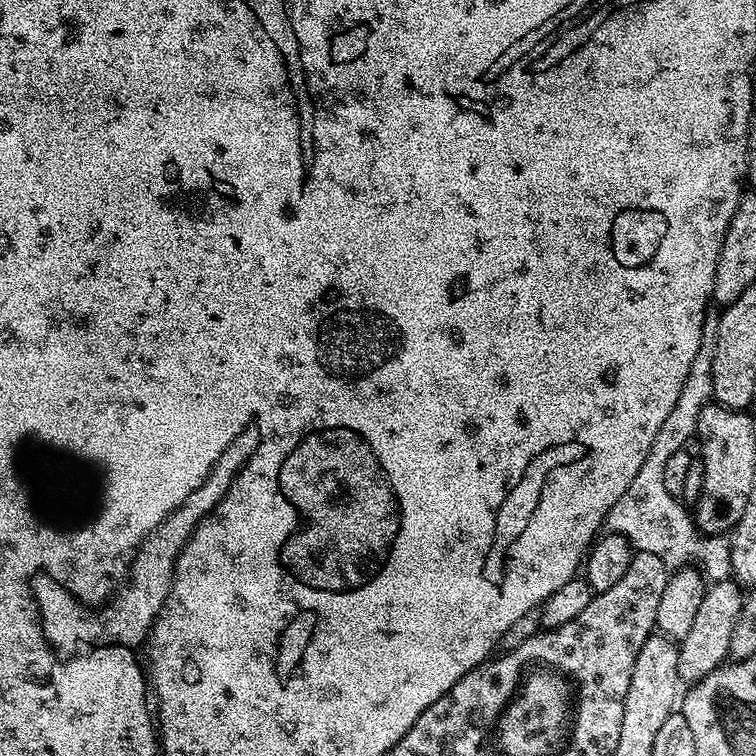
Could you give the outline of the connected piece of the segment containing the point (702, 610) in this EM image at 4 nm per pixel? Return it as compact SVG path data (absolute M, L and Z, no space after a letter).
M735 579L717 580L707 585L702 606L698 606L698 615L686 633L686 638L678 644L678 674L685 685L691 686L706 678L706 674L710 674L729 659L730 634L734 634L734 622L738 622L744 598L745 593Z

